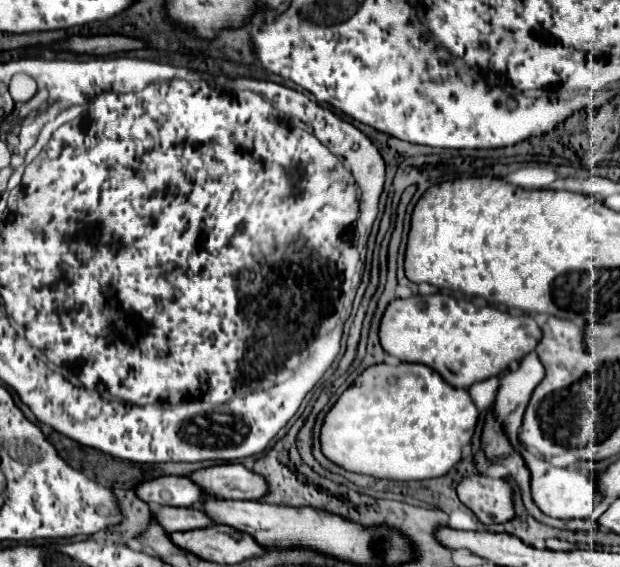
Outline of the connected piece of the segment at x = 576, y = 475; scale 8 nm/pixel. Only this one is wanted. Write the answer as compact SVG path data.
M516 443L518 451L524 455L528 469L532 471L532 497L536 497L536 505L552 517L560 519L596 519L596 507L602 503L602 495L598 491L598 483L594 475L584 475L580 469L572 467L554 467L538 455L532 455L524 445Z

